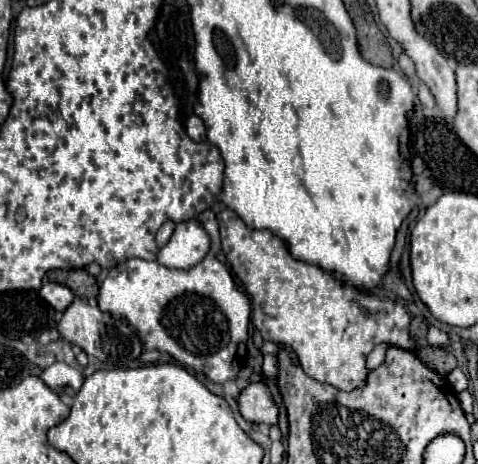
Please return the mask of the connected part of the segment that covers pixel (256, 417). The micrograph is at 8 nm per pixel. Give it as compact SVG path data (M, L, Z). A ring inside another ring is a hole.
M264 382L248 384L242 390L244 392L240 392L238 408L244 420L254 424L268 424L268 426L278 424L278 406Z

